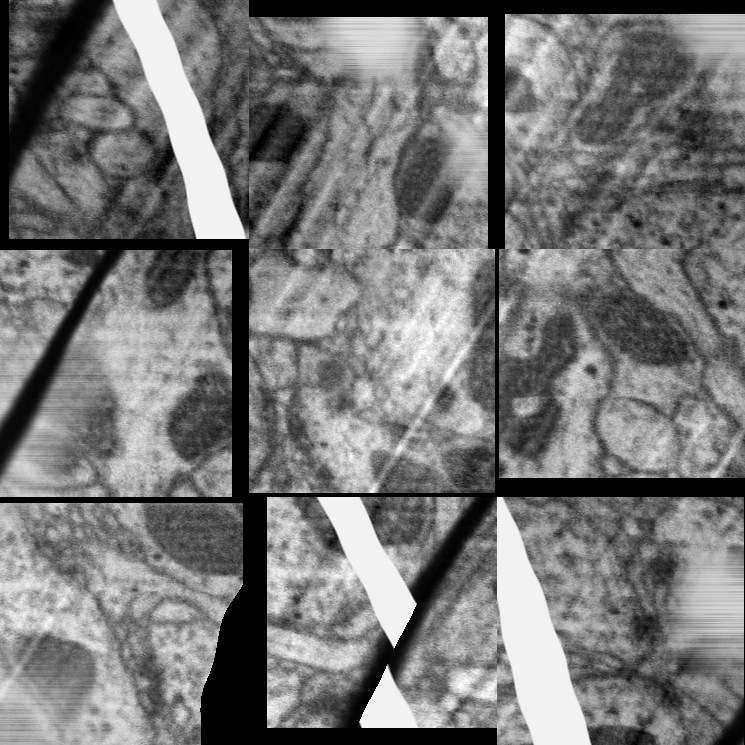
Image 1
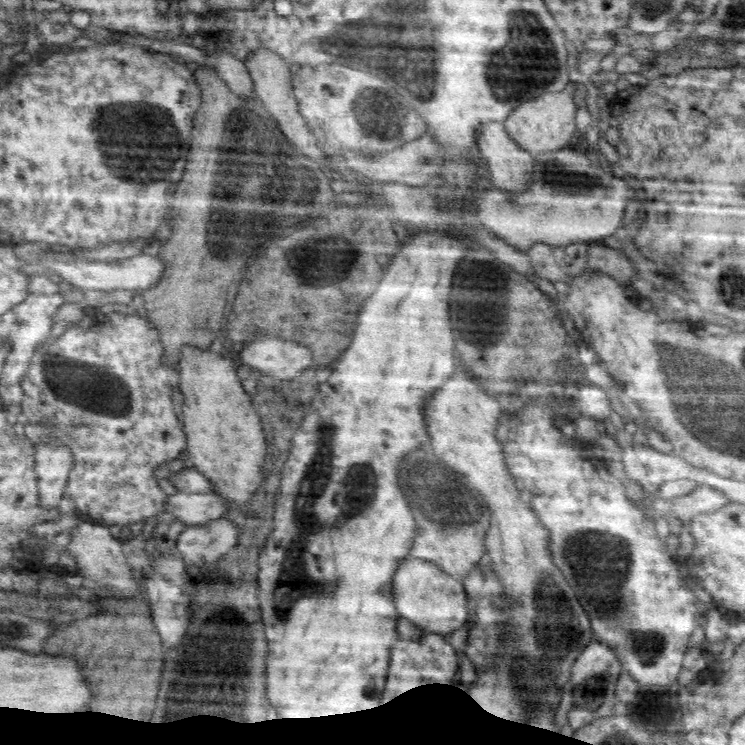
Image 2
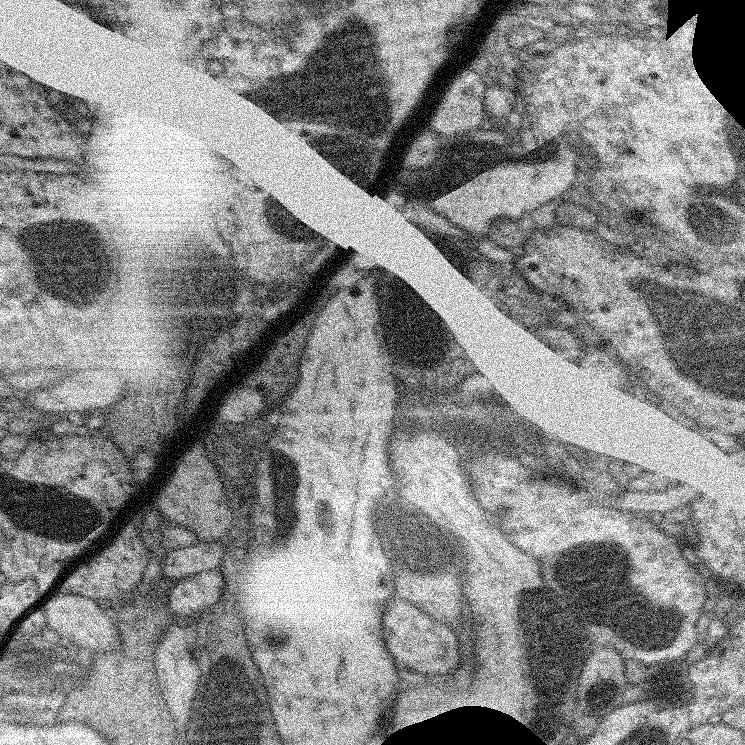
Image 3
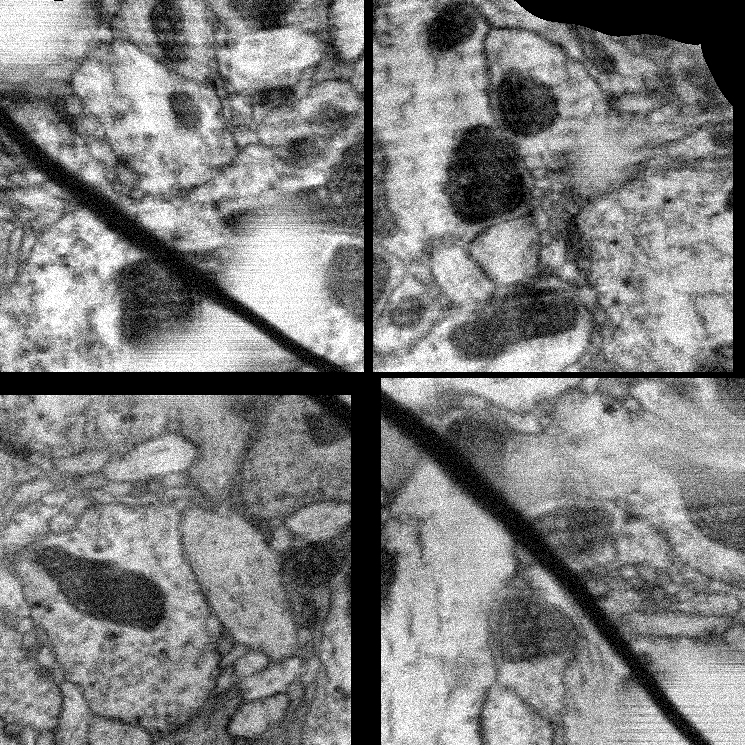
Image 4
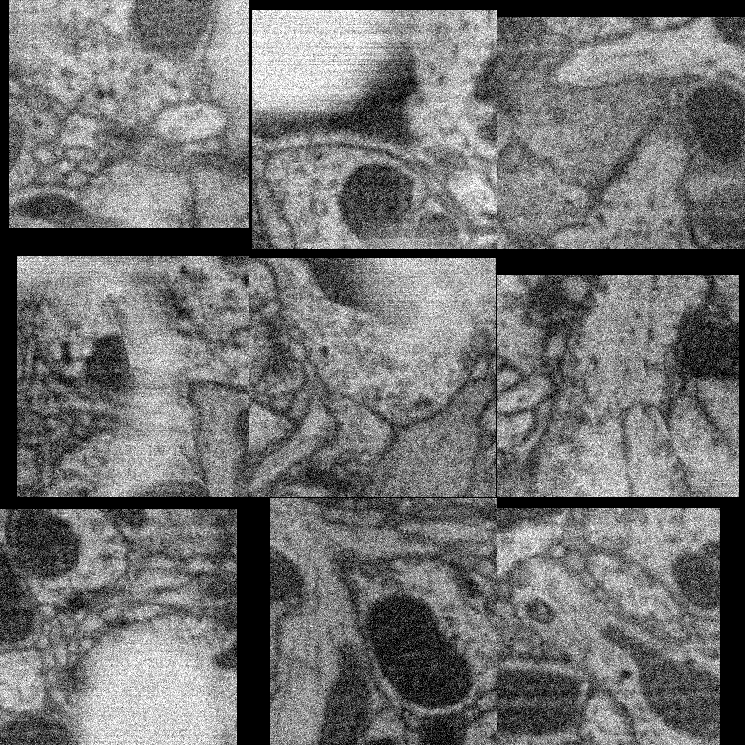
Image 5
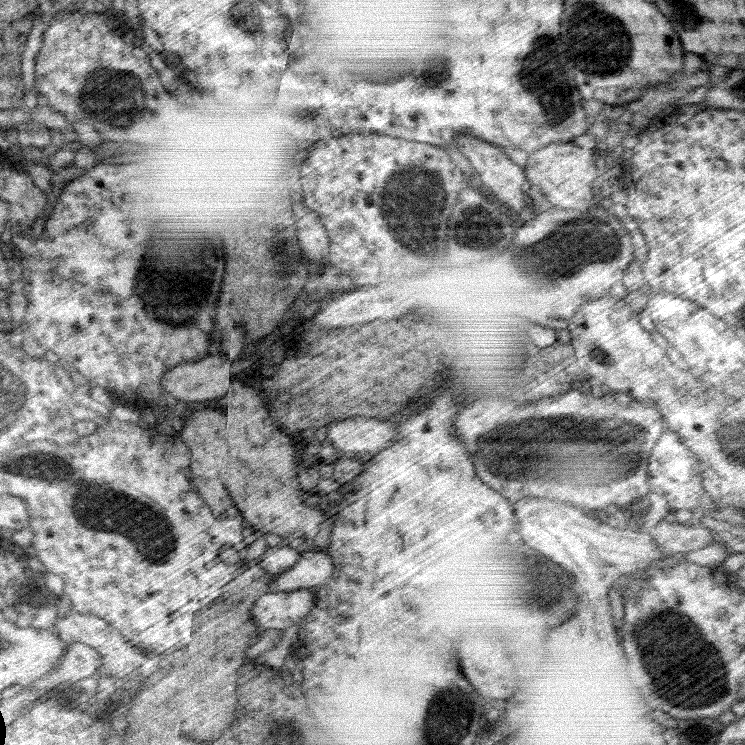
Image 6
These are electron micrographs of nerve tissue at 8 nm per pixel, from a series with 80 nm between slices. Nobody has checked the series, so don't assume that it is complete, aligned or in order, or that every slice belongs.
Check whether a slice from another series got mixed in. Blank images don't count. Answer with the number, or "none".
none

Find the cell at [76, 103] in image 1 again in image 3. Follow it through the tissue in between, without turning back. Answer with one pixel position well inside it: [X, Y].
[177, 564]

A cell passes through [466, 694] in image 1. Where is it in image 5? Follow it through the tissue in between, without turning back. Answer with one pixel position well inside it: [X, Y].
[581, 243]

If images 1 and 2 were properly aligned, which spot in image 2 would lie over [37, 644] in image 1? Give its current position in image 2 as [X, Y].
[570, 529]

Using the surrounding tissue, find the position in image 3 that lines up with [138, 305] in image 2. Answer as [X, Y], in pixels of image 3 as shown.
[91, 423]

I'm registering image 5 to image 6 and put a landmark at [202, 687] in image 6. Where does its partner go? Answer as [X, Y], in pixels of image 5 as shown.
[440, 491]

